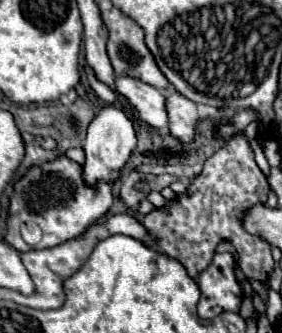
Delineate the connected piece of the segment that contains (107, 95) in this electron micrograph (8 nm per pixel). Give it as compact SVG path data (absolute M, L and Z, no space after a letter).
M85 65L85 73L87 73L87 79L89 79L89 85L91 89L107 103L107 105L113 105L117 99L113 95L113 91L107 87L107 85L101 85L101 81L97 81L97 77L93 77L93 71L89 69L89 65Z

